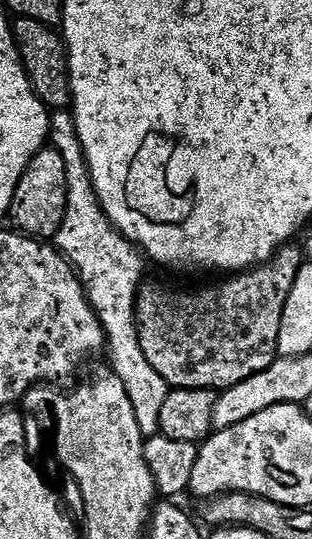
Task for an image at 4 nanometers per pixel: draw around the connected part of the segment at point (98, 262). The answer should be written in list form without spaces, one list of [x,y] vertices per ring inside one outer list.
[[[50,114],[49,126],[51,145],[61,154],[63,165],[67,167],[67,209],[55,246],[77,272],[85,296],[105,331],[107,356],[113,362],[110,363],[111,370],[119,377],[119,381],[123,381],[123,389],[127,389],[127,397],[131,401],[131,409],[135,409],[135,421],[139,423],[142,436],[155,436],[158,434],[159,413],[171,388],[167,381],[163,381],[163,377],[159,377],[159,373],[155,373],[155,369],[151,369],[147,357],[143,357],[137,336],[135,312],[137,289],[142,282],[142,256],[138,248],[117,232],[97,200],[93,182],[89,179],[89,164],[77,140],[77,127],[73,124],[72,114]]]

